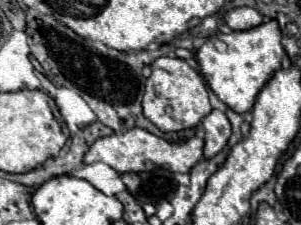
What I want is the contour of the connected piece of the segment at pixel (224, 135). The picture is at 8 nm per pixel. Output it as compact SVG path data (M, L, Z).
M211 111L203 119L205 129L205 159L215 157L221 149L227 147L227 141L231 137L231 123L221 111Z

